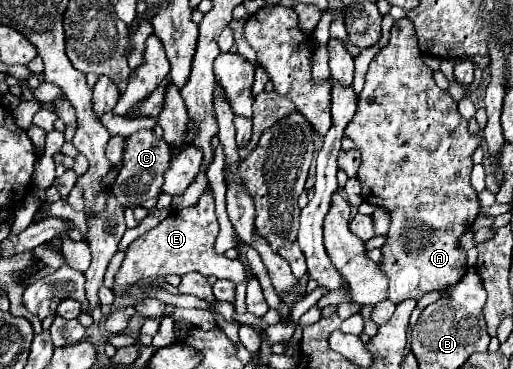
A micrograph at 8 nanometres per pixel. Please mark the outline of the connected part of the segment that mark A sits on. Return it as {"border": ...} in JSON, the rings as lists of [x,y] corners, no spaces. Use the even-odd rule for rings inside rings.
{"border":[[[397,20],[391,28],[389,44],[371,60],[365,88],[357,102],[357,114],[347,124],[345,134],[361,150],[357,180],[363,200],[391,214],[391,230],[387,234],[387,244],[381,248],[383,262],[379,264],[389,278],[389,300],[395,304],[407,298],[419,300],[427,292],[457,284],[467,272],[459,236],[473,226],[479,212],[477,192],[469,184],[469,174],[473,168],[471,156],[481,146],[481,136],[467,130],[467,120],[457,112],[457,102],[435,84],[433,70],[423,62],[423,54],[417,50],[411,20]]]}

